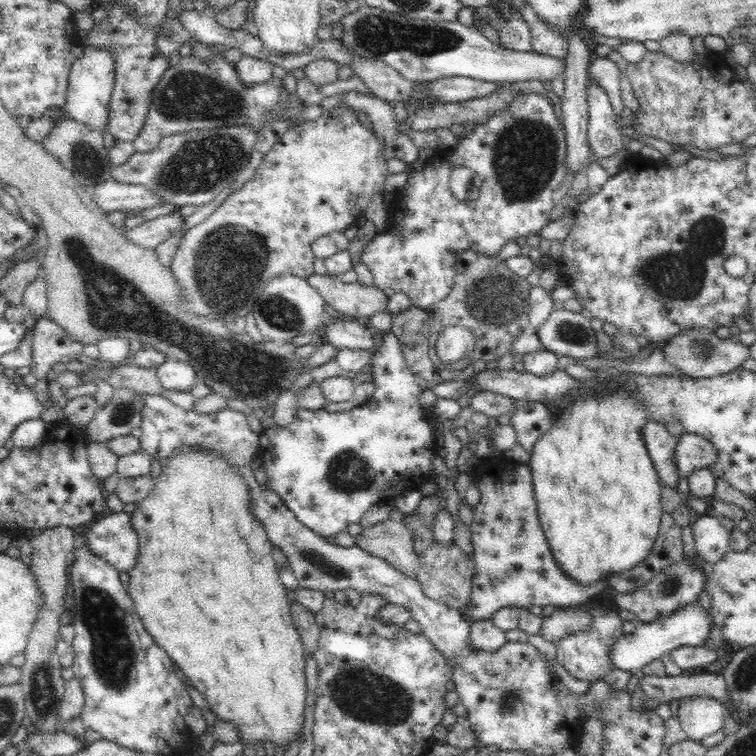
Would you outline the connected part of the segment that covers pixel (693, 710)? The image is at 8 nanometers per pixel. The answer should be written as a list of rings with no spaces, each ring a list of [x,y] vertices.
[[[685,697],[678,700],[676,710],[686,739],[702,741],[725,728],[726,708],[712,698]]]

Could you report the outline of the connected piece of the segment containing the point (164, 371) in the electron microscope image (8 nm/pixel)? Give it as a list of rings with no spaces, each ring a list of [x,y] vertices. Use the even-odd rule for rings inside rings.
[[[166,358],[157,366],[157,375],[164,388],[178,392],[190,391],[197,377],[193,366],[172,358]]]

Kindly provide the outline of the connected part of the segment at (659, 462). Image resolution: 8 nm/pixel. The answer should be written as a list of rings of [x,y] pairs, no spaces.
[[[650,420],[641,424],[639,433],[661,483],[676,487],[680,478],[673,456],[678,436],[672,436],[662,423]]]

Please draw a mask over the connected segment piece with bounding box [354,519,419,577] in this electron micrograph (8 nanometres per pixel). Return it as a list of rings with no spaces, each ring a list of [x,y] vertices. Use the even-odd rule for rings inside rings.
[[[403,519],[399,522],[391,521],[380,521],[368,528],[359,529],[354,534],[355,545],[370,554],[377,556],[378,558],[387,560],[388,563],[392,564],[394,568],[400,572],[415,577],[415,570],[418,568],[418,559],[416,553],[413,551],[412,539],[409,530],[405,527]]]

